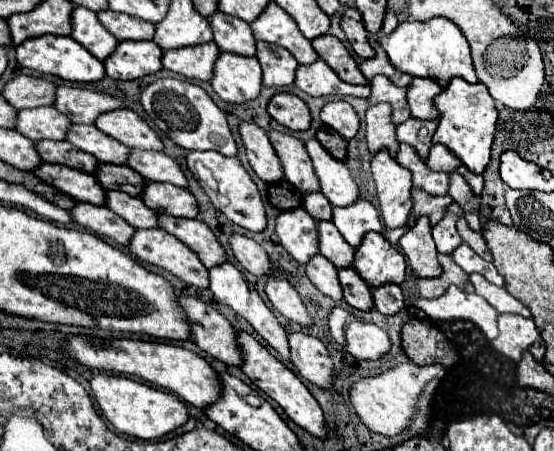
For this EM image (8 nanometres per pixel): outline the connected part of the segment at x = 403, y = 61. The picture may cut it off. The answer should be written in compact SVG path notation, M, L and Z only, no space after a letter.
M436 17L426 23L404 21L390 35L378 35L378 43L388 53L390 63L398 71L410 73L414 77L430 77L434 81L440 81L442 89L452 77L464 77L468 83L478 81L466 37L452 21L444 17Z

